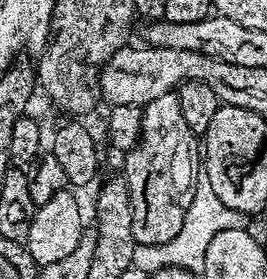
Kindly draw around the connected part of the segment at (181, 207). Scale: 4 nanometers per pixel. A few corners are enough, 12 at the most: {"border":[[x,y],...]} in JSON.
{"border":[[176,95],[123,160],[135,243],[170,242],[202,172]]}

